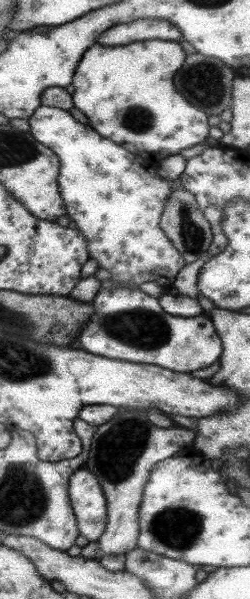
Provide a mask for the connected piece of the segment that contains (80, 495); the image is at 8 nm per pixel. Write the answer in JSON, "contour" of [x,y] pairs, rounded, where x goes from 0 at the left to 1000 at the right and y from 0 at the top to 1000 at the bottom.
{"contour":[[[340,780],[316,781],[284,795],[276,830],[320,893],[388,905],[432,876],[428,835],[396,801]]]}

